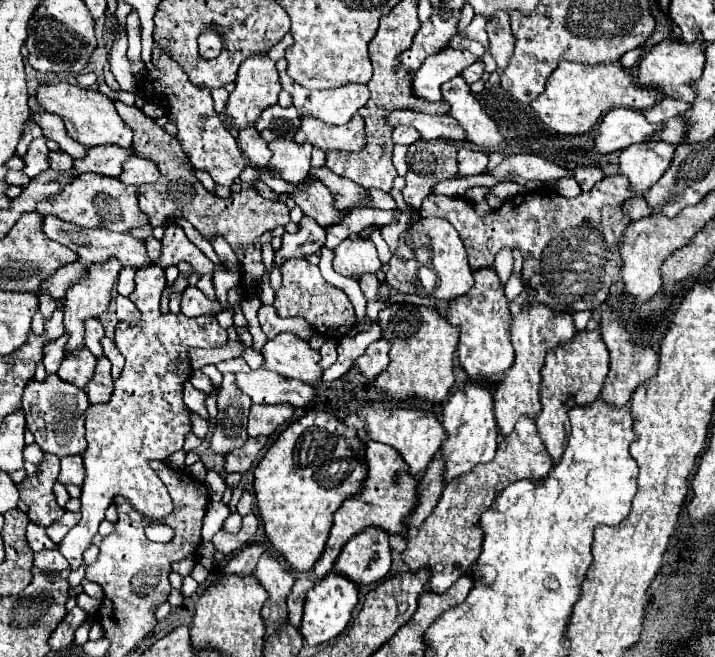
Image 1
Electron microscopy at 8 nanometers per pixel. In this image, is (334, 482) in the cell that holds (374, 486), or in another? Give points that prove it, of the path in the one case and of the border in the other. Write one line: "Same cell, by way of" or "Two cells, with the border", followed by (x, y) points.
Two cells, with the border (329, 537), (331, 527), (333, 526), (334, 514), (347, 499), (357, 496), (362, 491), (364, 482), (367, 480), (367, 444), (365, 443), (367, 439)

